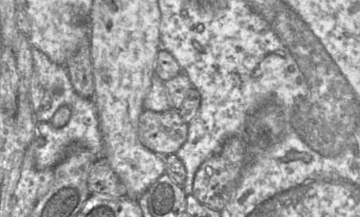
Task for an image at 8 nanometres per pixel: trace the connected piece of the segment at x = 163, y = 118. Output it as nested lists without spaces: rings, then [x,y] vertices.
[[[177,109],[157,112],[144,110],[139,117],[138,137],[149,150],[166,157],[176,153],[188,137],[188,123],[181,117]]]

